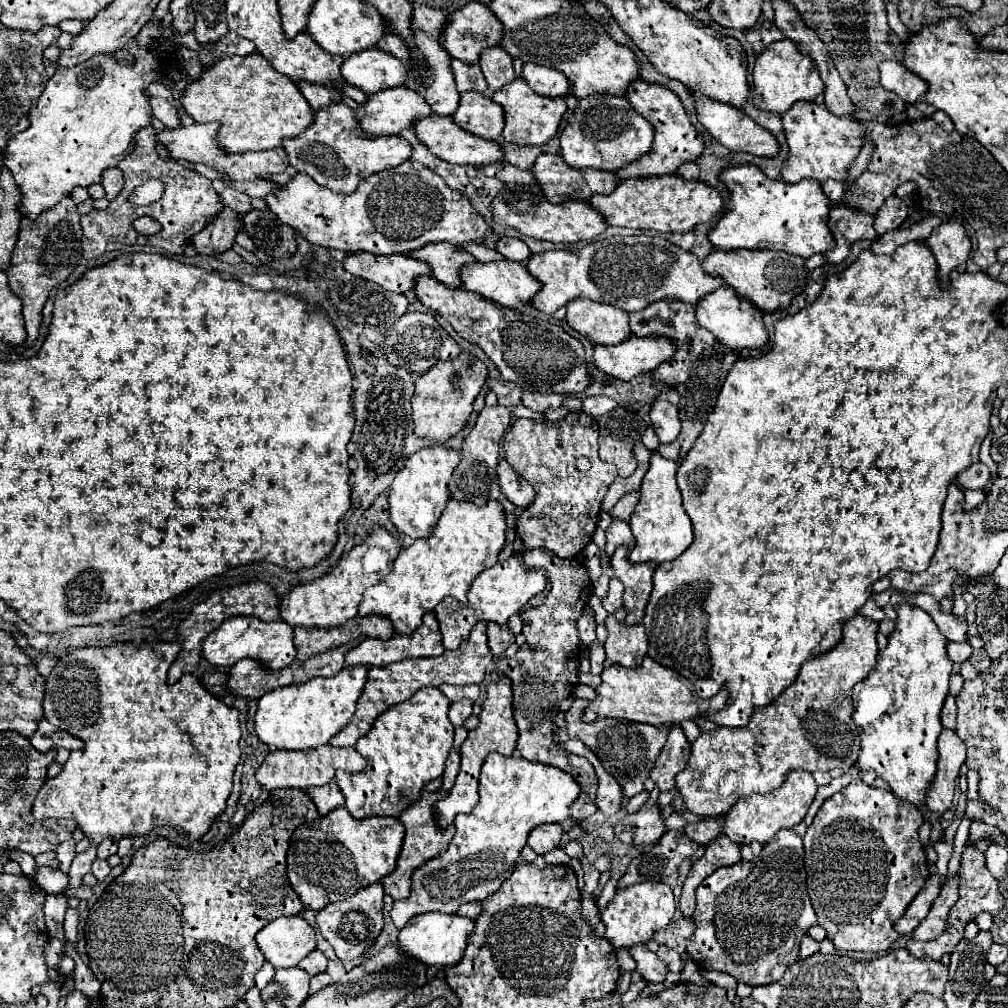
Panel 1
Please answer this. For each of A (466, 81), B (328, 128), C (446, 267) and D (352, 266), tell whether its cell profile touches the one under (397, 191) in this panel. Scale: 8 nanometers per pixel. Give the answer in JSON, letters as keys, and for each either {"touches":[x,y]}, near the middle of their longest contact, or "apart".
{"A":"apart","B":{"touches":[357,184]},"C":{"touches":[435,242]},"D":{"touches":[378,253]}}

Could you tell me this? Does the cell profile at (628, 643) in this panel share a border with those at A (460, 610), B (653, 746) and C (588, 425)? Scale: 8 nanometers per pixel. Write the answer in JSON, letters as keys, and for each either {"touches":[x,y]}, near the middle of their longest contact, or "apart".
{"A":"apart","B":"apart","C":"apart"}

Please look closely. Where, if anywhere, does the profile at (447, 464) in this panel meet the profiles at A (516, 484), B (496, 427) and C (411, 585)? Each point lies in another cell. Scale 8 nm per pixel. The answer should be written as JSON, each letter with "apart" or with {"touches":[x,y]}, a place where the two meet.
{"A":"apart","B":{"touches":[452,473]},"C":{"touches":[436,523]}}

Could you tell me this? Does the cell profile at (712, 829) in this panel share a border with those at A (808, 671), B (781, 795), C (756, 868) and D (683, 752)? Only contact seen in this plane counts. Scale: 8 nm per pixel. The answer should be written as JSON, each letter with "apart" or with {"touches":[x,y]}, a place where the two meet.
{"A":{"touches":[713,816]},"B":{"touches":[721,825]},"C":"apart","D":"apart"}

